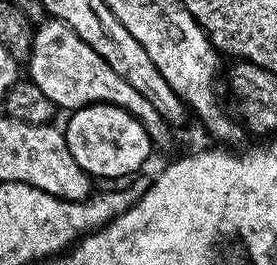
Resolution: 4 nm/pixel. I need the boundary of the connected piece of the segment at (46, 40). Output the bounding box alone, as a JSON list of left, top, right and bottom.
[25,17,169,144]

